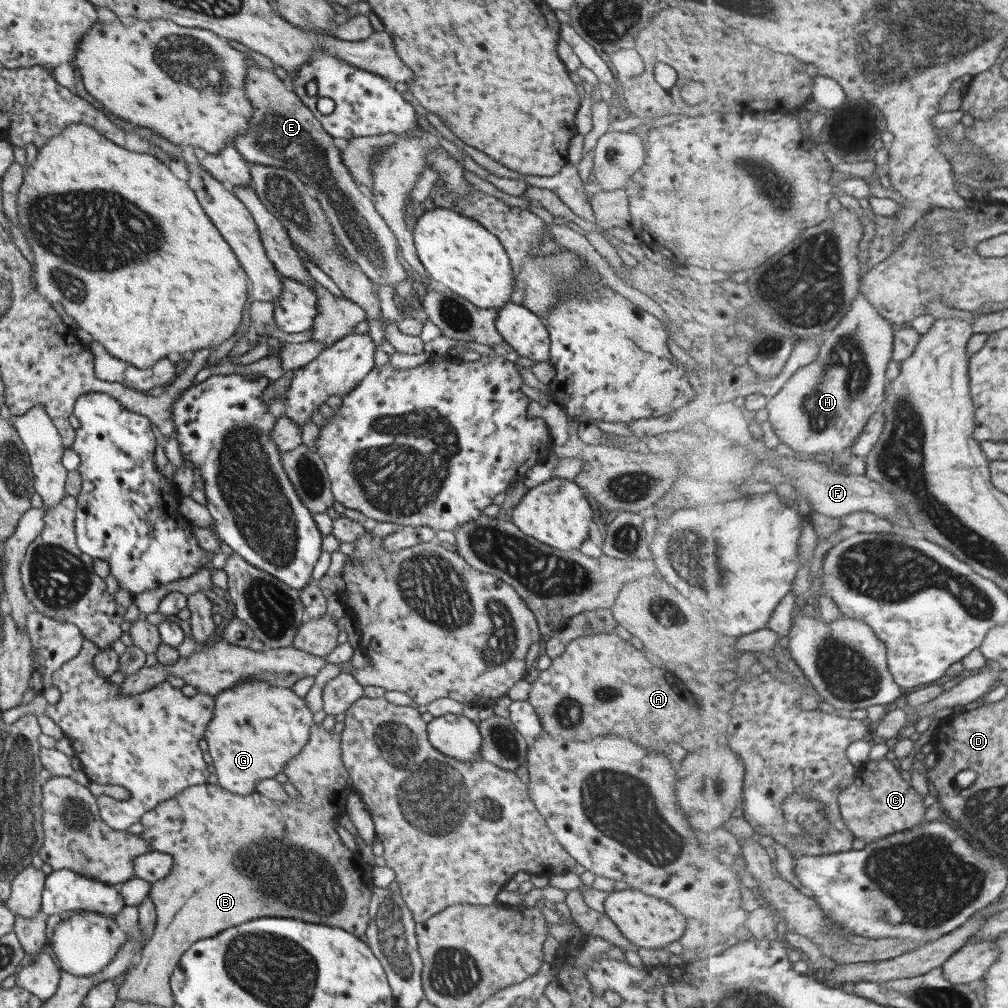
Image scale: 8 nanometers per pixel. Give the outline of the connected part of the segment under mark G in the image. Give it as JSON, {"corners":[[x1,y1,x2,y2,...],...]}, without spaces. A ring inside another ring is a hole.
{"corners":[[245,680,235,684,213,697,213,720,209,720,202,738,207,743,209,756,217,777,217,785,225,791,239,796,255,792,255,783,261,779,273,779,281,773,286,762,299,754,299,751,309,742,309,729,313,714,305,706,303,699,298,698,290,689,269,686,259,680]]}

